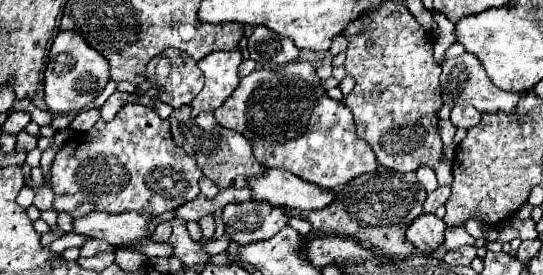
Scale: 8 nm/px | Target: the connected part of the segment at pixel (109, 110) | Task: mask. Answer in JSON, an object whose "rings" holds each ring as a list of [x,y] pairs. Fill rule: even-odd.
{"rings":[[[114,91],[114,93],[106,99],[106,103],[104,103],[102,111],[100,111],[102,119],[104,119],[104,121],[112,121],[114,115],[116,115],[116,111],[118,111],[122,105],[126,105],[126,101],[128,101],[128,93],[120,93],[120,97],[116,99],[116,91]]]}

